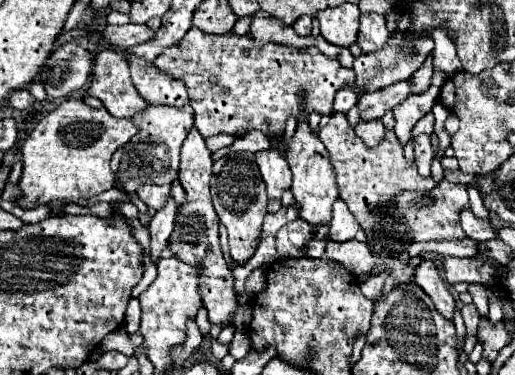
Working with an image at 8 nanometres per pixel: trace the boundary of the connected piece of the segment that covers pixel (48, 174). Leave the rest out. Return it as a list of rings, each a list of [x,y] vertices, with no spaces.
[[[82,100],[62,102],[38,122],[22,146],[24,170],[18,182],[22,196],[16,198],[16,204],[30,210],[52,200],[88,200],[110,190],[114,186],[110,158],[136,132],[136,126],[128,118],[116,118],[108,110],[90,108]]]

